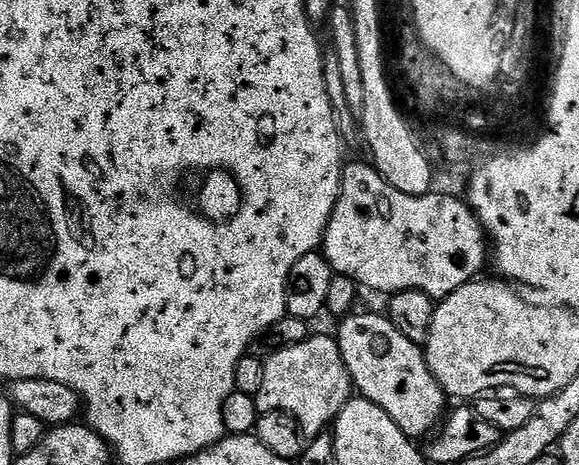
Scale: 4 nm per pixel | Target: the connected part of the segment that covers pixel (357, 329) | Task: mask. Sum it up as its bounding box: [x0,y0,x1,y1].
[338,313,446,440]

